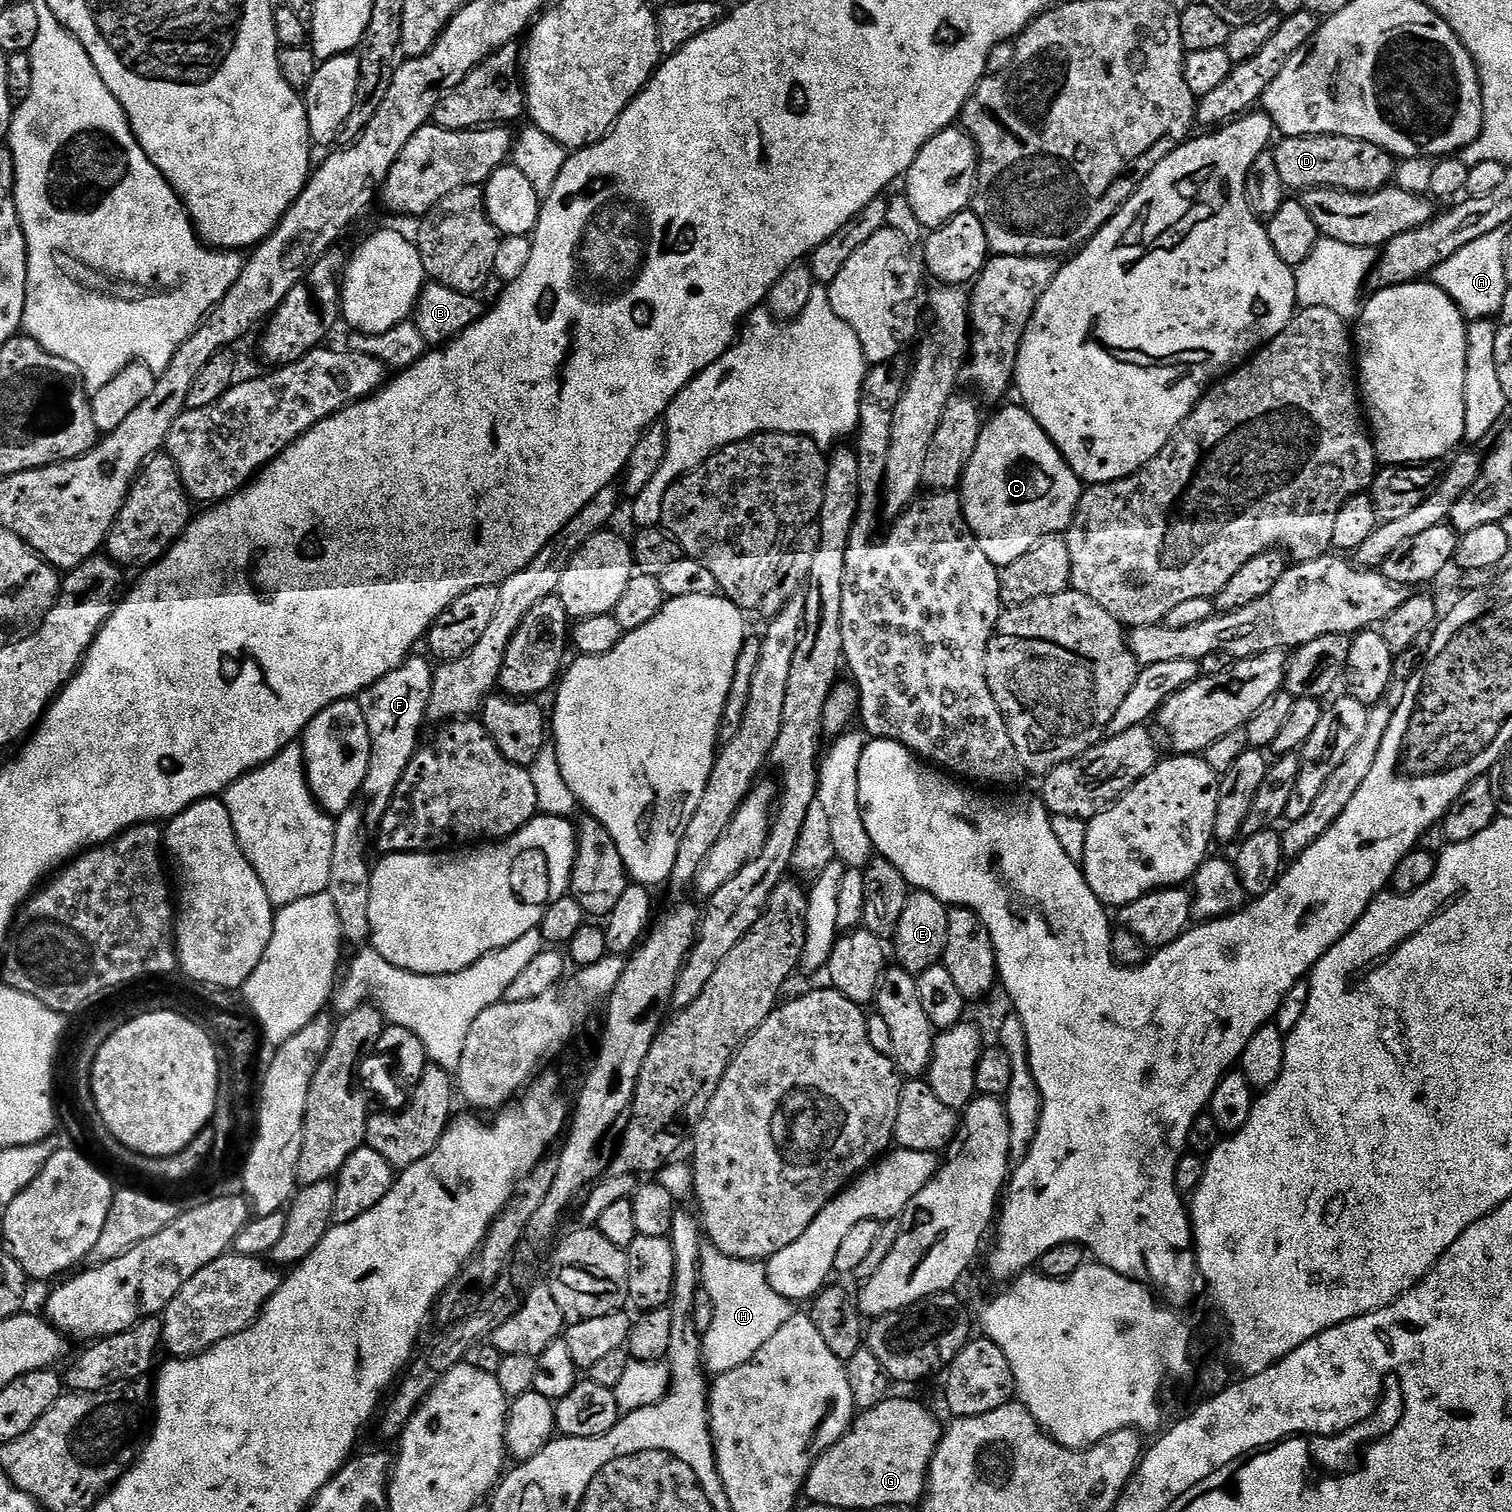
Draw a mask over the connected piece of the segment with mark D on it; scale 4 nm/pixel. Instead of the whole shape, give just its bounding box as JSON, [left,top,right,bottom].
[1274,136,1397,192]

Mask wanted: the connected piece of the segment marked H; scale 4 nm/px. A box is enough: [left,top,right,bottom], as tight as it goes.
[700,1246,794,1374]

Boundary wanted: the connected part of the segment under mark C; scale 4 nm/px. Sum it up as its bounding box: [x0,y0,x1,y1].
[962,406,1082,566]

